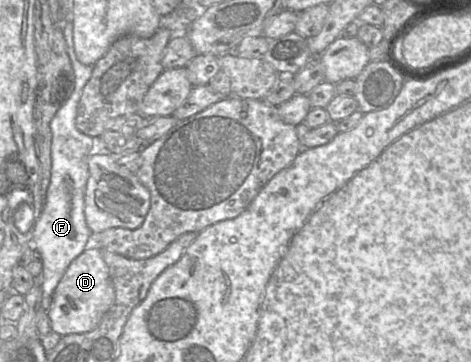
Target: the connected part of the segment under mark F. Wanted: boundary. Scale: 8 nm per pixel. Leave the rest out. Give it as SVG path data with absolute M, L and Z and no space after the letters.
M73 20L65 21L62 30L75 75L75 87L69 99L60 107L50 123L52 132L51 178L45 205L33 232L36 250L42 256L43 269L37 282L42 289L41 307L46 311L50 308L54 291L68 266L86 249L86 244L92 234L85 220L84 195L89 178L87 158L90 156L94 137L77 129L76 116L83 88L92 75L93 66L82 64L76 57L73 42Z

